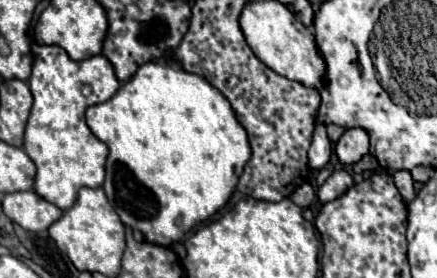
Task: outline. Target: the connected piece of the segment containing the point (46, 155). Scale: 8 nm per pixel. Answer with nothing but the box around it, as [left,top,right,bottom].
[23,38,121,210]

